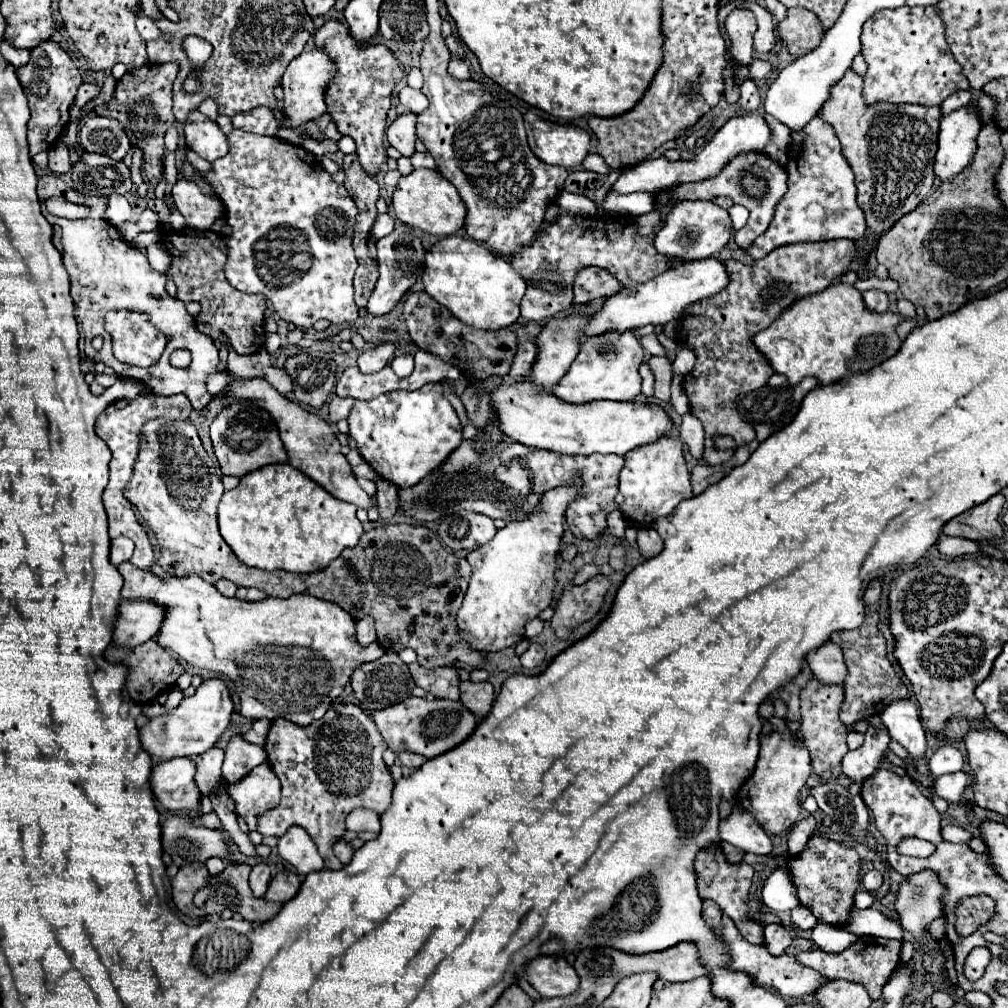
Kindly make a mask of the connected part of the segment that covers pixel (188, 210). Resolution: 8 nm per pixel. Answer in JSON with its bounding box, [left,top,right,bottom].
[171,175,223,229]

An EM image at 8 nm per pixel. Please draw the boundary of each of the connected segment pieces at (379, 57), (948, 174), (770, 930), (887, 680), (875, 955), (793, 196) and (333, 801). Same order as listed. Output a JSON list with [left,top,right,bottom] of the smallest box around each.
[[315,19,403,177],[935,105,981,181],[765,923,793,955],[831,581,909,727],[795,937,903,999],[747,115,867,259],[257,703,393,869]]

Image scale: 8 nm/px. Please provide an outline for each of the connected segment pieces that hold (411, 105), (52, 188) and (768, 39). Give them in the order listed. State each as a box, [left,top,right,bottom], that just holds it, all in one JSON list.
[[399,85,429,113],[37,173,75,201],[749,3,775,53]]

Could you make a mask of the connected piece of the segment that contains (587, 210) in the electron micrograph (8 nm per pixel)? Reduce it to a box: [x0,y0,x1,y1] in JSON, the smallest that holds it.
[557,191,597,215]

